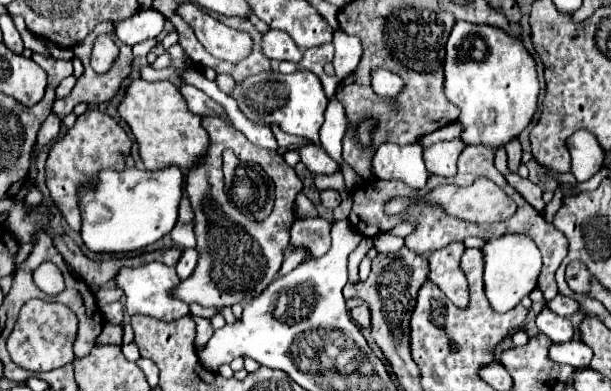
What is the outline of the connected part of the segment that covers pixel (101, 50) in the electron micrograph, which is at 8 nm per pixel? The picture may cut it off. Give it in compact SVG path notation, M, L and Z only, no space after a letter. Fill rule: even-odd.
M100 34L94 42L94 50L92 50L92 66L98 74L104 74L112 68L112 64L118 58L118 46L114 44L110 34Z

